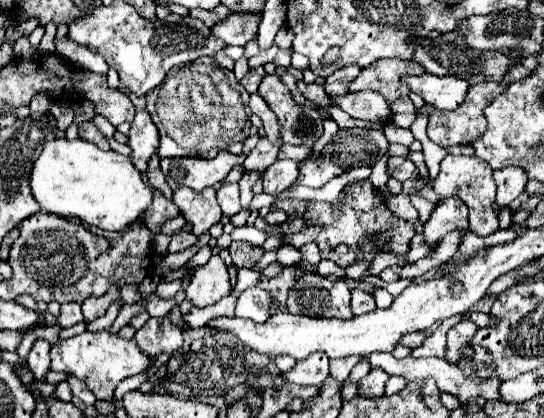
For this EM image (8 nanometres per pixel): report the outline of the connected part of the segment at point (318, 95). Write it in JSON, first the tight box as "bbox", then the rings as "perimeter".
{"bbox":[297,80,331,108],"perimeter":[[[299,80],[297,82],[297,88],[301,90],[301,94],[307,98],[307,100],[313,100],[315,104],[319,104],[321,108],[325,108],[325,106],[329,106],[331,104],[331,100],[329,100],[329,96],[325,94],[325,90],[323,90],[323,86],[321,84],[307,84],[307,82],[303,82],[303,80]]]}

